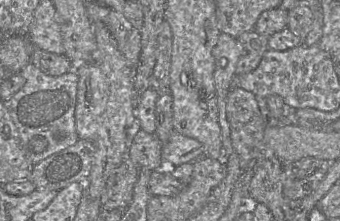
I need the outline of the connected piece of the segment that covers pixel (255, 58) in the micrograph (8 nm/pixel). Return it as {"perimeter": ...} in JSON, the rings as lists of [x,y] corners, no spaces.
{"perimeter":[[[252,30],[241,34],[237,38],[241,49],[235,75],[243,75],[254,71],[268,48],[268,37]]]}

